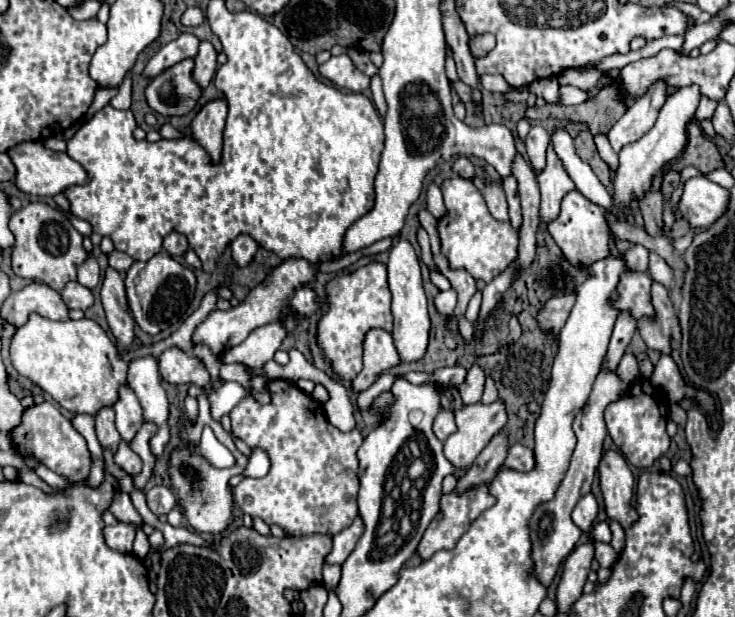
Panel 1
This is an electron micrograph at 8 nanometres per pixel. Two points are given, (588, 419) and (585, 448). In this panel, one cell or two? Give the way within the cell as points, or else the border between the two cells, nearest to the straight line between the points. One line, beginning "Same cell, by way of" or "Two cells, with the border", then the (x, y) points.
Same cell, by way of (591, 434)

